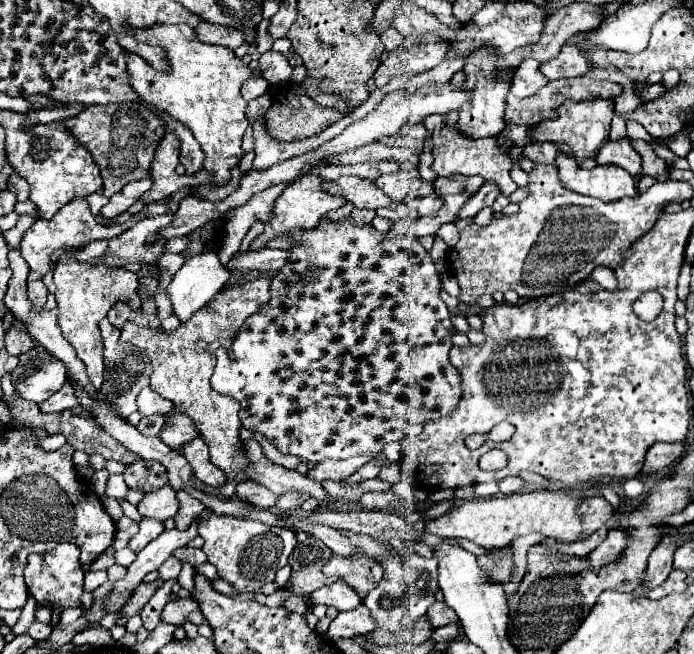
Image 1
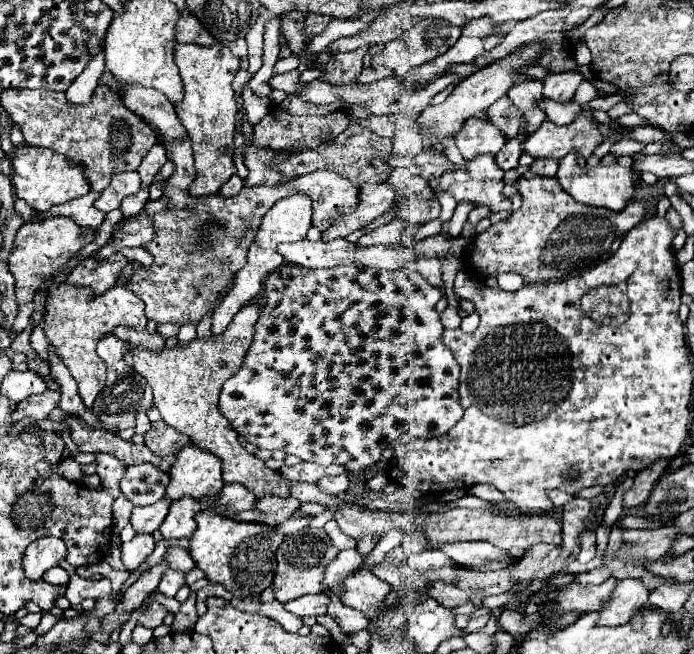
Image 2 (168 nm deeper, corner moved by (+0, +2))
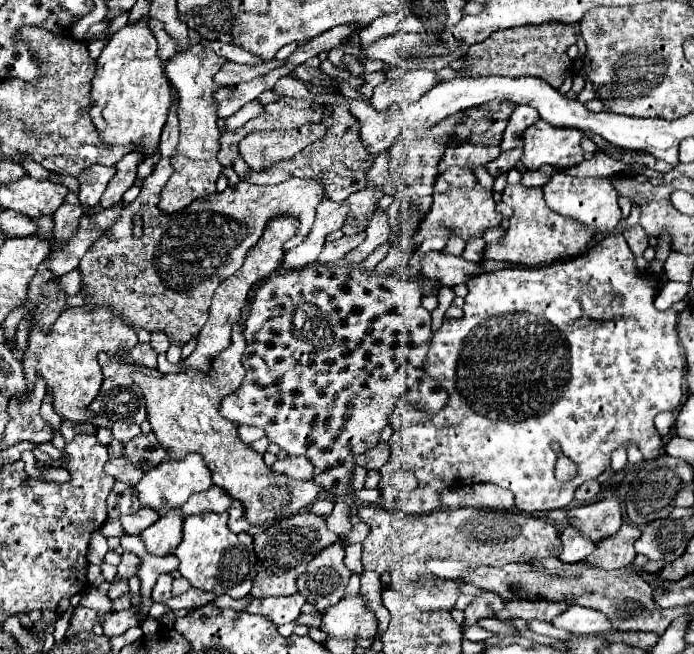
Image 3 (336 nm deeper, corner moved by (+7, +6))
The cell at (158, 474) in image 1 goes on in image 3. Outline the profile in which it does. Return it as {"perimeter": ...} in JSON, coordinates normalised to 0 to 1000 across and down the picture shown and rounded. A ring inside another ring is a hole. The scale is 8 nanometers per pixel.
{"perimeter":[[[166,737],[163,752],[154,761],[157,792],[171,792],[171,786],[192,786],[203,777],[200,755],[183,737]]]}

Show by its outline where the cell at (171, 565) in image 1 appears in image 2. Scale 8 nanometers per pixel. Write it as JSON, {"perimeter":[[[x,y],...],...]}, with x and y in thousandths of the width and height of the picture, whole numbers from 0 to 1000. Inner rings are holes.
{"perimeter":[[[239,872],[231,893],[228,893],[228,902],[239,911],[254,911],[254,905],[268,893],[265,887],[265,875],[256,875],[256,872]]]}

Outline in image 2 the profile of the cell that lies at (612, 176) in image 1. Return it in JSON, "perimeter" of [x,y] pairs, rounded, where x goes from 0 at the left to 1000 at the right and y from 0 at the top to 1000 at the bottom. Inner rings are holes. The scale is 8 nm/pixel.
{"perimeter":[[[818,235],[813,245],[807,245],[807,257],[801,266],[807,284],[830,306],[844,315],[859,315],[859,318],[876,318],[876,321],[899,321],[902,309],[914,297],[914,281],[911,281],[911,260],[899,257],[893,251],[879,251],[879,254],[856,254],[856,257],[836,257],[830,242]]]}

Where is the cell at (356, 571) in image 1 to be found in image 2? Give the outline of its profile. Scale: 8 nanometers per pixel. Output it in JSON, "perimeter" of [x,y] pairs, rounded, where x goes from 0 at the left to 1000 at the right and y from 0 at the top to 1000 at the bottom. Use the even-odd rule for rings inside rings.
{"perimeter":[[[530,872],[510,875],[504,884],[496,887],[493,896],[499,902],[499,908],[493,911],[493,924],[522,936],[533,948],[545,945],[548,920],[562,905],[562,896]]]}

